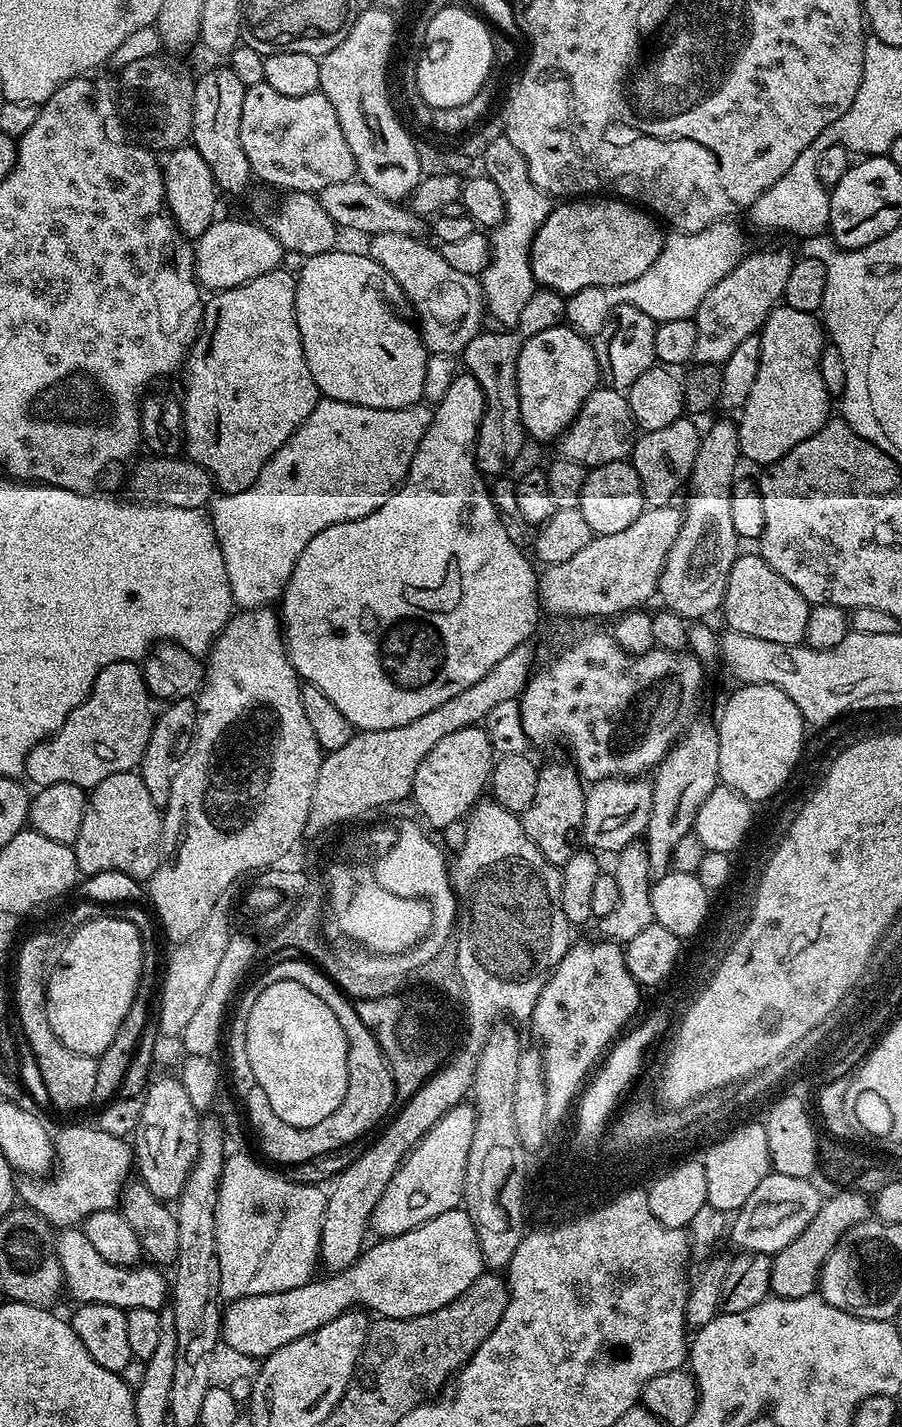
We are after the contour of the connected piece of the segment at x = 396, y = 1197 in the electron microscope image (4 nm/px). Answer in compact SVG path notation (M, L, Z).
M465 1102L454 1106L429 1130L412 1149L407 1160L390 1178L382 1198L372 1210L371 1231L377 1237L406 1234L422 1226L438 1214L460 1208L464 1199L466 1158L470 1154L470 1142L474 1142L476 1109Z

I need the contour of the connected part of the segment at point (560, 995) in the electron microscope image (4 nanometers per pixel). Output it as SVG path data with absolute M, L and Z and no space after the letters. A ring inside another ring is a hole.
M595 938L589 944L573 943L562 962L548 976L542 994L532 1011L530 1027L536 1035L540 1060L544 1064L544 1081L546 1082L546 1118L550 1122L560 1120L573 1111L577 1097L592 1076L594 1069L604 1059L605 1053L614 1041L629 1027L628 1019L640 1008L641 985L626 970L624 949L619 943Z

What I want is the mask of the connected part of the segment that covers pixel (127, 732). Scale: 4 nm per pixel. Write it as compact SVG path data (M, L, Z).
M119 660L106 666L98 674L90 694L70 713L56 735L30 750L24 763L24 776L32 779L37 789L70 782L91 790L102 778L110 778L110 774L139 769L154 723L151 703L139 663Z

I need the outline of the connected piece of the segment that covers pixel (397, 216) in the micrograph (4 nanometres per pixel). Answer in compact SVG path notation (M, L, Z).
M353 178L346 182L334 182L334 186L326 186L319 192L322 210L334 218L337 229L353 228L356 232L365 232L365 237L371 238L380 234L402 234L408 238L423 241L429 235L430 224L423 216L409 207L387 200L378 190L370 190L366 182Z

